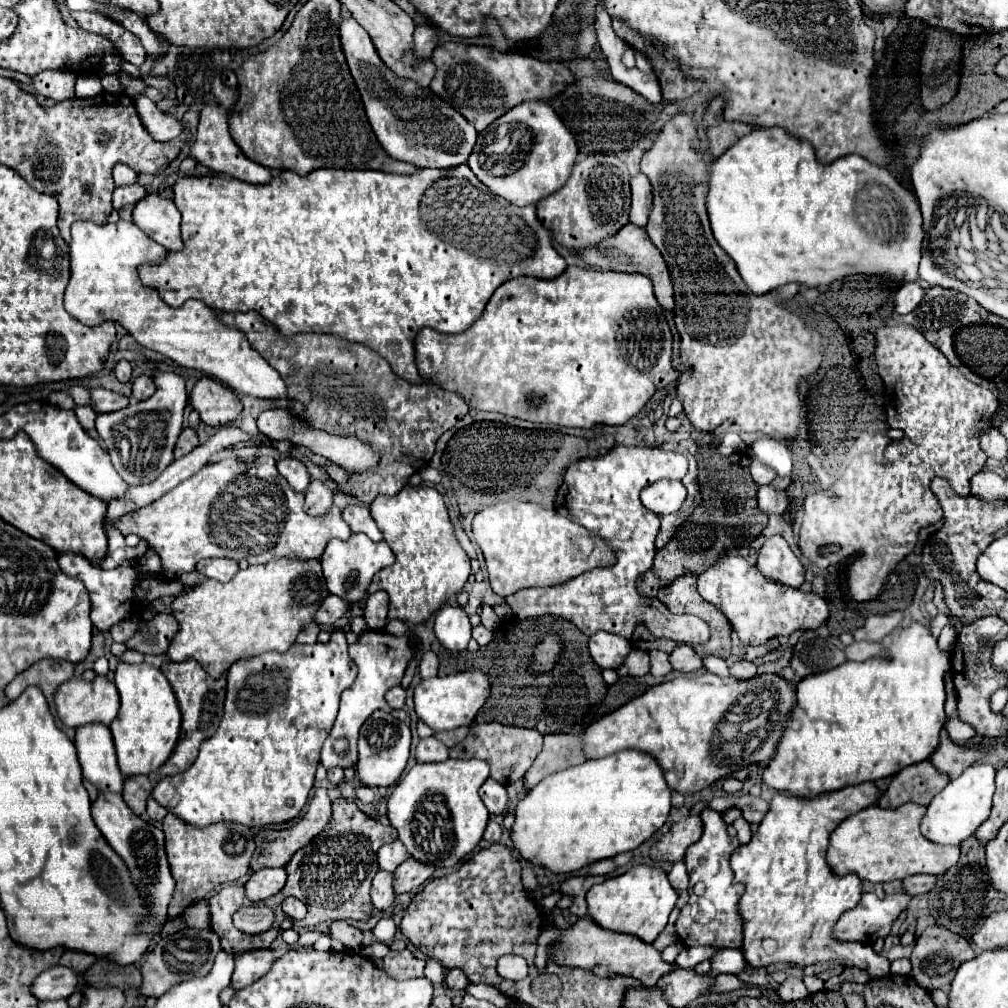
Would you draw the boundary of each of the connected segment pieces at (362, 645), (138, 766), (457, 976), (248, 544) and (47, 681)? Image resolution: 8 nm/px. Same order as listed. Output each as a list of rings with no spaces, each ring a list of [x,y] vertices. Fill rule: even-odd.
[[[367,630],[359,636],[359,642],[357,644],[351,644],[349,646],[349,656],[353,658],[353,662],[357,664],[359,668],[359,674],[353,682],[351,688],[343,690],[341,694],[341,708],[339,708],[339,716],[323,744],[323,750],[321,750],[321,764],[329,770],[329,768],[349,768],[349,766],[355,766],[358,761],[357,742],[359,738],[359,730],[361,730],[361,724],[375,712],[375,710],[383,710],[383,712],[389,712],[393,714],[395,718],[399,720],[405,720],[405,712],[403,710],[393,710],[389,708],[389,704],[385,702],[385,692],[391,688],[391,686],[397,686],[403,678],[403,672],[409,664],[409,660],[413,658],[413,650],[409,646],[409,640],[405,636],[397,638],[397,636],[391,636],[383,630]],[[337,738],[347,738],[351,742],[351,750],[345,754],[345,756],[337,756],[333,752],[333,742]]]
[[[119,662],[115,670],[115,684],[123,700],[123,708],[119,708],[117,720],[113,720],[109,728],[113,732],[113,742],[117,748],[119,770],[123,776],[157,772],[171,756],[181,732],[181,712],[175,694],[163,672],[145,662]]]
[[[457,968],[447,970],[447,980],[445,982],[447,982],[447,988],[451,988],[451,990],[465,990],[465,986],[469,984],[467,978],[465,978],[465,974],[459,972]]]
[[[261,456],[251,466],[237,458],[205,464],[195,476],[175,486],[153,504],[139,508],[133,514],[125,514],[115,522],[105,522],[105,528],[109,526],[115,526],[123,536],[137,534],[147,542],[147,546],[161,558],[159,578],[163,582],[173,582],[171,578],[177,578],[183,572],[193,572],[201,558],[233,558],[237,562],[247,560],[249,564],[267,564],[279,558],[313,560],[323,554],[331,538],[349,540],[351,536],[351,530],[341,518],[341,510],[337,506],[331,506],[321,518],[305,514],[303,494],[293,492],[283,476],[275,476],[275,462],[269,456]]]
[[[41,660],[37,664],[33,664],[29,670],[25,670],[23,674],[19,674],[7,688],[5,688],[5,696],[9,700],[15,700],[27,686],[39,686],[41,692],[45,694],[45,698],[49,702],[53,702],[53,692],[67,680],[73,678],[75,666],[65,662],[65,660]]]

